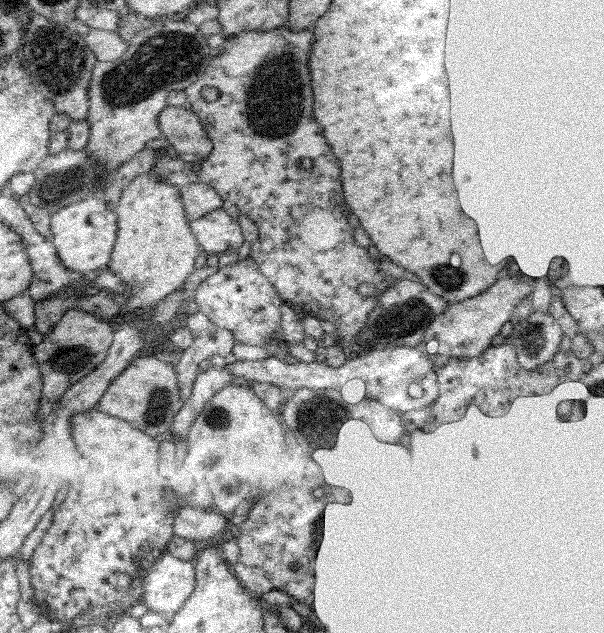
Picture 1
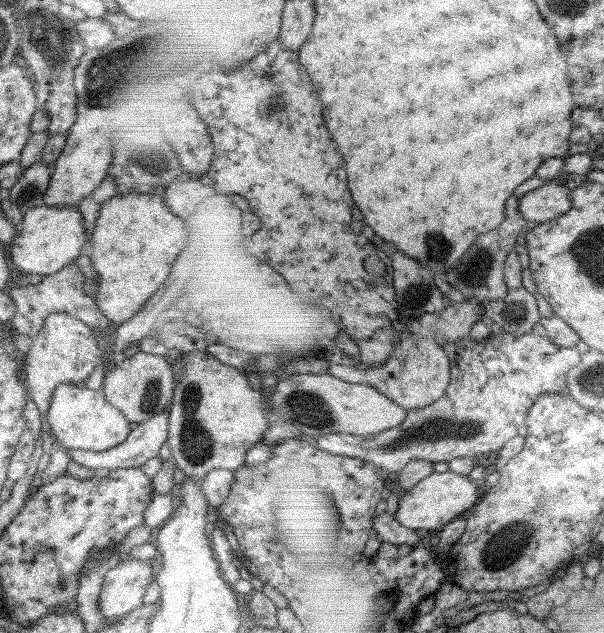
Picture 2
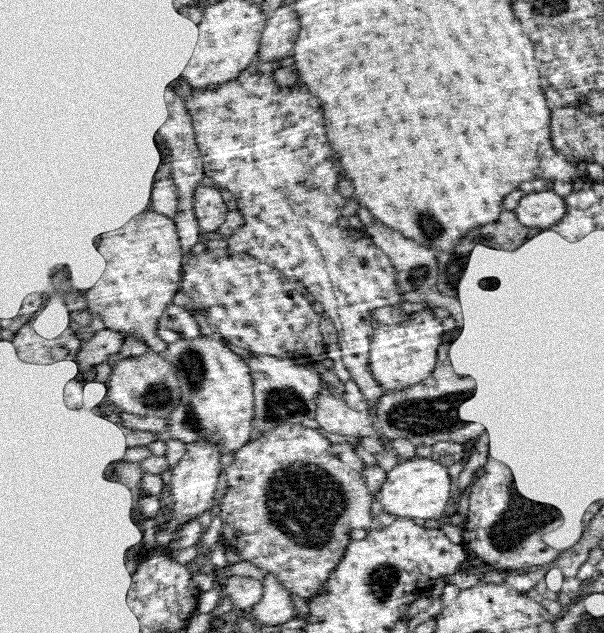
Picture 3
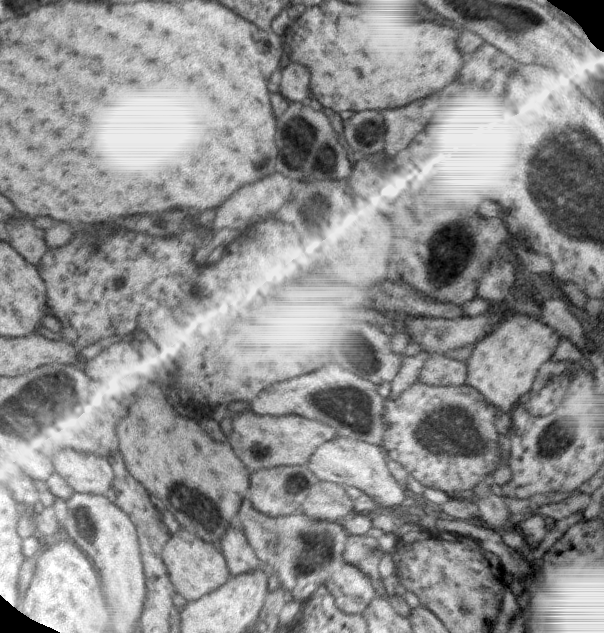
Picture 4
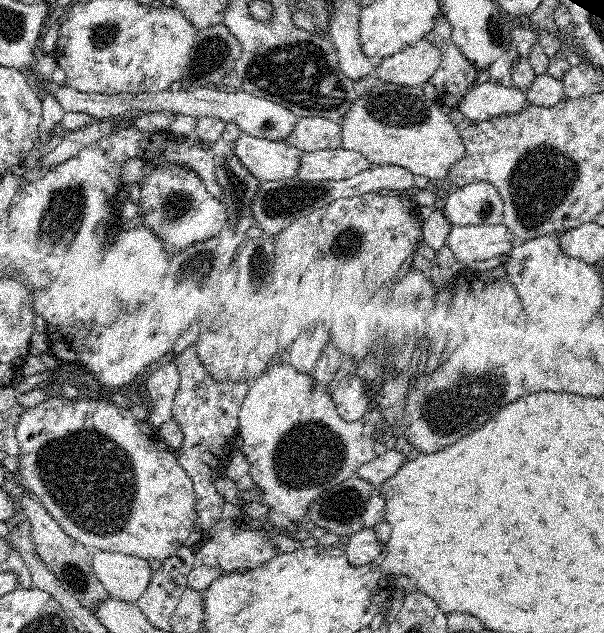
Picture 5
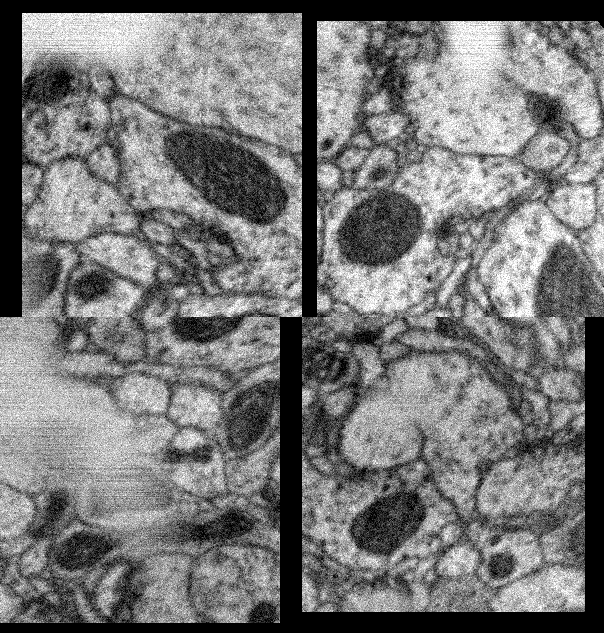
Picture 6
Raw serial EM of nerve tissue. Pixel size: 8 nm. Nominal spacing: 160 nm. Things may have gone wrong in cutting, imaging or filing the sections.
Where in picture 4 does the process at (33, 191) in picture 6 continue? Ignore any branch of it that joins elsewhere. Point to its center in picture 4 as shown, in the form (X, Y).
(8, 357)

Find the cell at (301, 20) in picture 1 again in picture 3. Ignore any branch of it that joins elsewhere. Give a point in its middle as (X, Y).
(280, 36)

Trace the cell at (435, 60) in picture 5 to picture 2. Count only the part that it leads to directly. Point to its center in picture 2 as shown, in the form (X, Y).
(70, 350)

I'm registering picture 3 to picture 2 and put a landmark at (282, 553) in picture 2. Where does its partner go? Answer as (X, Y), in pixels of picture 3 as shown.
(291, 548)

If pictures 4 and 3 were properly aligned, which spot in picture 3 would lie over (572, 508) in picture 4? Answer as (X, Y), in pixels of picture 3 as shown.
(292, 627)

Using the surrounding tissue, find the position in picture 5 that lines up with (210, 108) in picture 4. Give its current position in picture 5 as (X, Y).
(429, 525)

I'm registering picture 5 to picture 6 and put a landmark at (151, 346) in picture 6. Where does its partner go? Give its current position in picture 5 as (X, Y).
(380, 193)

